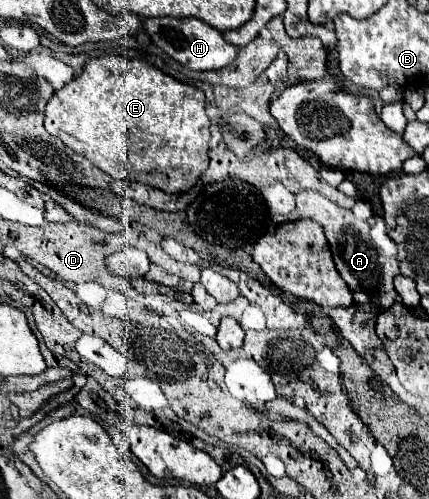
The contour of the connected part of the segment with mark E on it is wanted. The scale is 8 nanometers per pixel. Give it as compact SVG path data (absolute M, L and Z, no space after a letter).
M118 55L88 59L82 73L52 95L46 105L44 125L50 135L62 139L74 151L80 151L80 155L90 159L110 177L158 187L168 195L190 191L208 167L210 119L205 113L204 91L166 75L140 59L128 61Z

